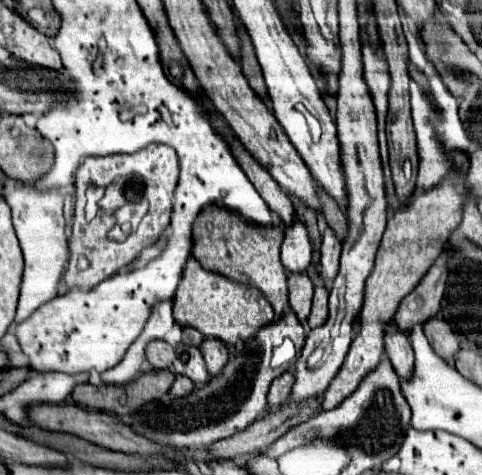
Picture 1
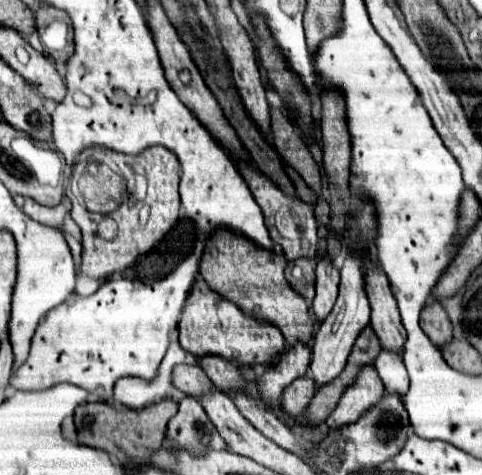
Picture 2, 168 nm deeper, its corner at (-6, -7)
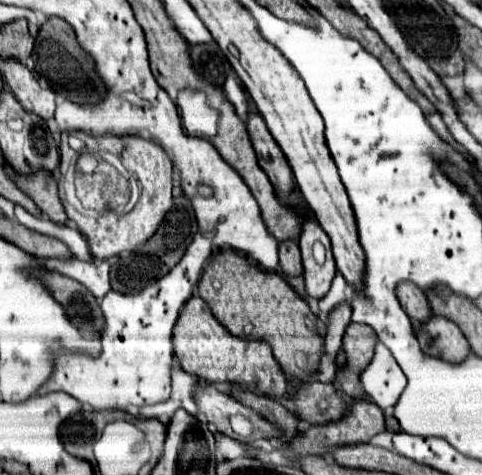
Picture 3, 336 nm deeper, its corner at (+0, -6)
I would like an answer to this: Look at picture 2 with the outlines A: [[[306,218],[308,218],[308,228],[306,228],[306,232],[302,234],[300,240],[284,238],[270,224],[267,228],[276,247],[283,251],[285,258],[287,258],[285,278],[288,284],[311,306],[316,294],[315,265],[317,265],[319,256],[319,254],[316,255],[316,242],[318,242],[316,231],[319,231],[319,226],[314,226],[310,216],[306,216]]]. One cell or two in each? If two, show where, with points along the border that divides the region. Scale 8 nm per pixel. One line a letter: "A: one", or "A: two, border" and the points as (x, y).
A: two, border (316, 258), (298, 257), (295, 260), (287, 261)

